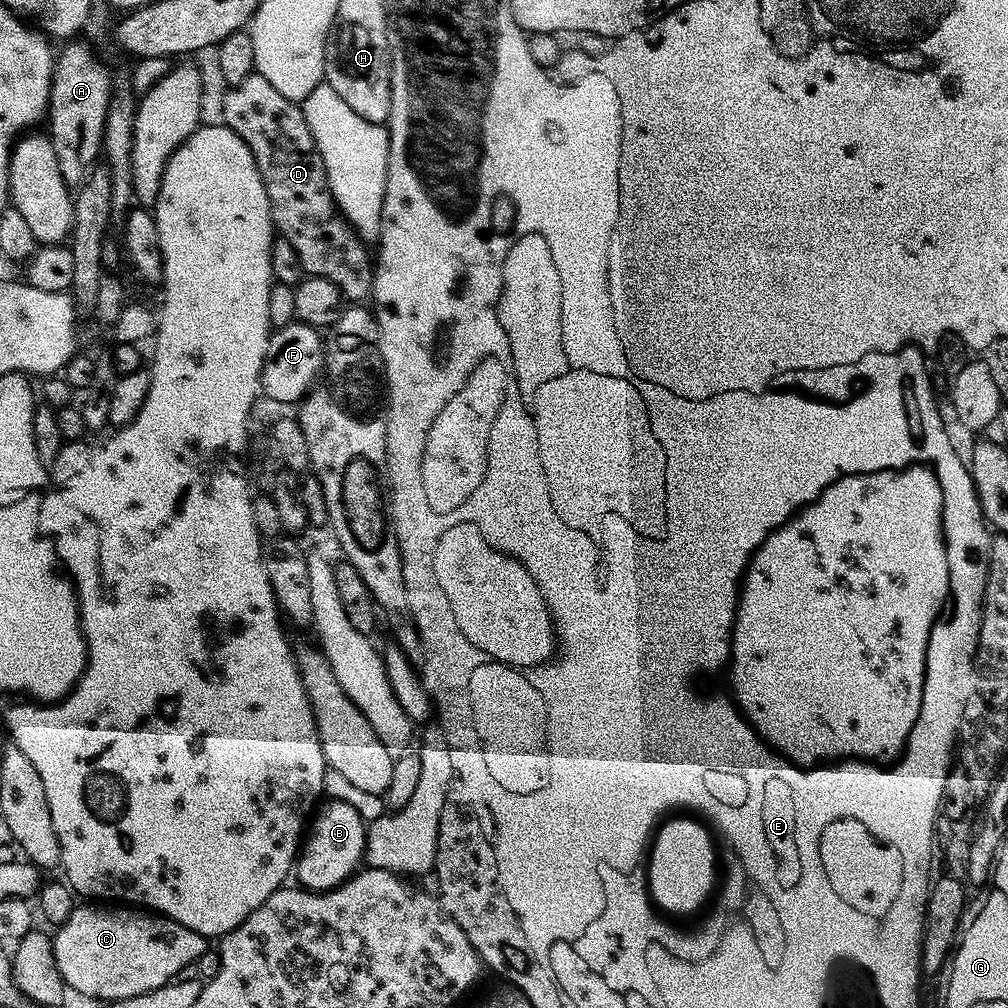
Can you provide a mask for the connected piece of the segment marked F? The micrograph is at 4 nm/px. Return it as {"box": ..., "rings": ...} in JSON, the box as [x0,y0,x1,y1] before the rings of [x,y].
{"box":[260,322,324,404],"rings":[[[293,322],[275,329],[269,335],[268,349],[264,355],[264,369],[260,375],[263,395],[280,404],[292,404],[304,399],[317,383],[324,367],[324,345],[321,333],[308,324]]]}

